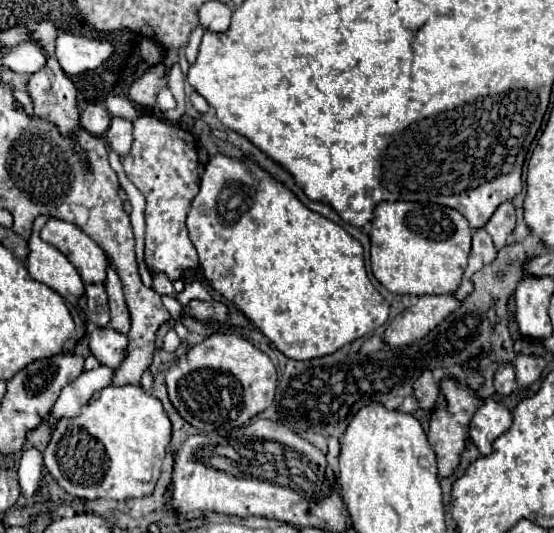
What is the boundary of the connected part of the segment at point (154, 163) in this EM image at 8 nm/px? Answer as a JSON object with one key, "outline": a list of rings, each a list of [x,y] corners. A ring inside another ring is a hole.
{"outline":[[[142,113],[134,119],[132,149],[120,161],[128,179],[146,197],[146,265],[152,273],[164,273],[170,281],[176,281],[186,269],[198,267],[198,253],[186,231],[186,215],[198,191],[196,141],[182,127]]]}

